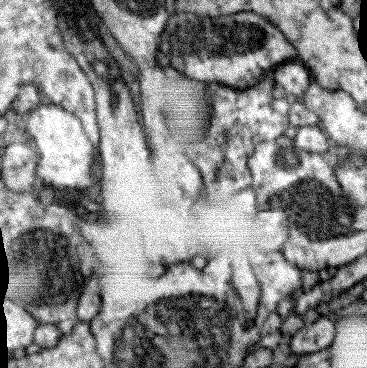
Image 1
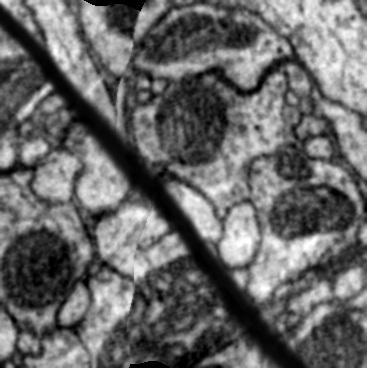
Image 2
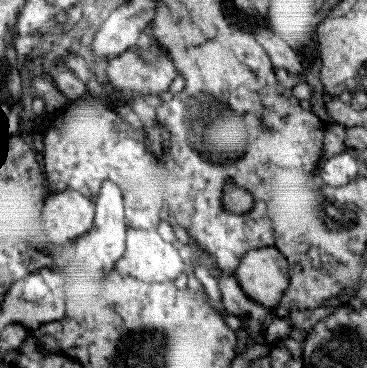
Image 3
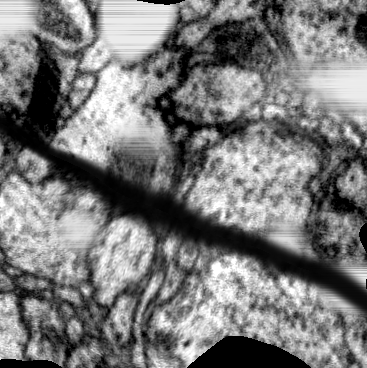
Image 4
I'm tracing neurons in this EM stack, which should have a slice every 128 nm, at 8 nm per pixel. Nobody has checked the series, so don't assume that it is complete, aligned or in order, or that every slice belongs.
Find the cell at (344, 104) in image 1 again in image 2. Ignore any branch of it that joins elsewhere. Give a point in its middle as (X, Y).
(359, 147)

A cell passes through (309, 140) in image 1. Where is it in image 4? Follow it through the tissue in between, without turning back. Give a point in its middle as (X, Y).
(37, 163)

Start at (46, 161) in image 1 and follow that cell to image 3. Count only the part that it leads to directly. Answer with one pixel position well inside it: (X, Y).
(96, 251)

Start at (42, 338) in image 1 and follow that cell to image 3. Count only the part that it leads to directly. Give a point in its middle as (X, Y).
(13, 338)

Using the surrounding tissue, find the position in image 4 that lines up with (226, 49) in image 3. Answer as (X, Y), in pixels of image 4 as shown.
(128, 69)

